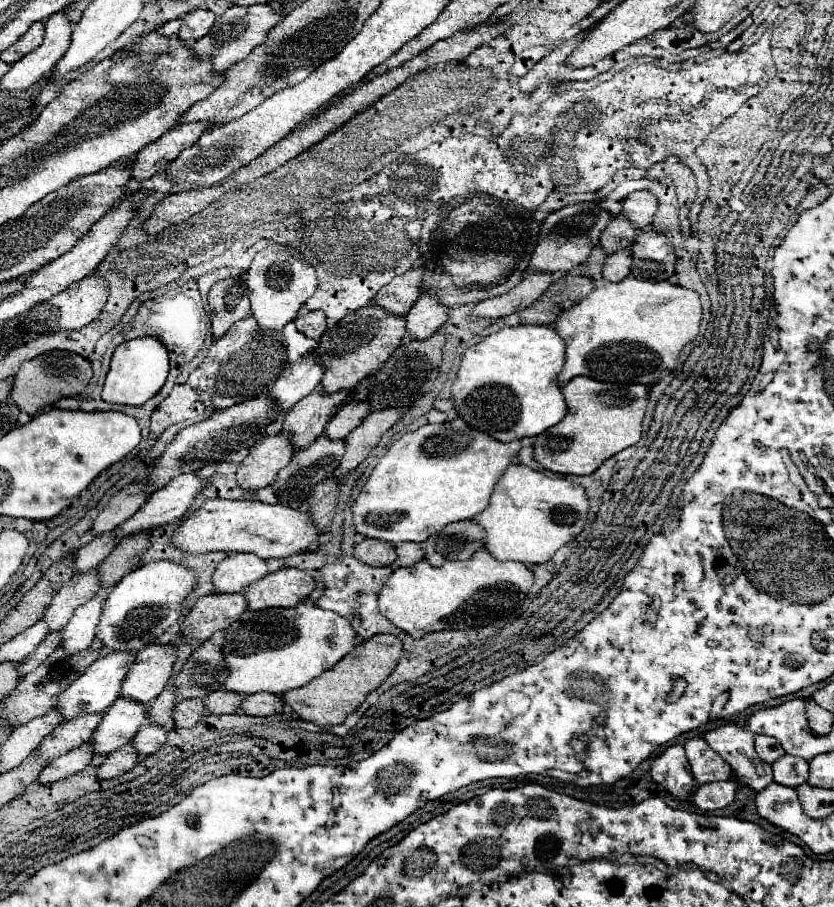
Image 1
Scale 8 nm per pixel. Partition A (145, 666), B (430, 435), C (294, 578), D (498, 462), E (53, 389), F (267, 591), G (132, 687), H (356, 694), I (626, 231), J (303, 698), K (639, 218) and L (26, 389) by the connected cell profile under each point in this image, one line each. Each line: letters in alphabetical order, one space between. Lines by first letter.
A G
B D
C F
E L
H J
I
K

